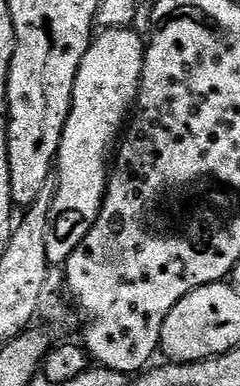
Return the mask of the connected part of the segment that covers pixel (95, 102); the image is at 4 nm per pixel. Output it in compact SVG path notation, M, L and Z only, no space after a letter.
M107 27L100 33L77 70L72 108L58 149L55 192L44 240L45 256L52 266L65 265L68 256L80 246L98 219L110 171L108 151L111 153L115 149L125 120L138 97L142 78L143 37L129 27Z

